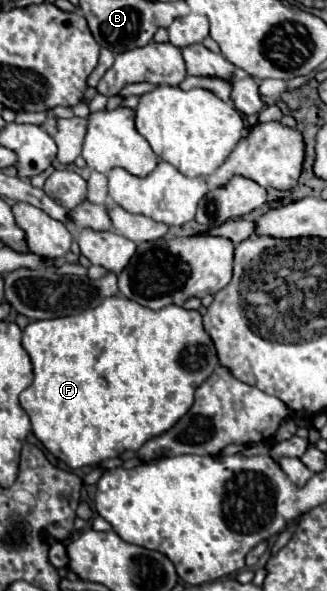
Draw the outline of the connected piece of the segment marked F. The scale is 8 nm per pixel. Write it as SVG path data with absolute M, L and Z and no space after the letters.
M109 296L97 308L89 308L89 310L85 310L81 314L75 314L75 316L63 316L63 318L53 318L53 320L31 322L23 330L23 348L31 356L35 378L33 378L33 384L19 394L19 404L29 414L31 424L33 424L33 432L43 442L43 446L53 456L57 456L61 462L65 462L71 468L97 466L99 462L103 462L107 458L115 458L115 456L123 454L125 450L139 450L147 440L151 440L151 438L167 432L181 416L185 416L189 412L189 408L193 404L195 390L211 376L211 372L219 364L213 340L203 330L201 314L197 310L185 310L181 306L175 306L175 304L165 306L161 310L151 310L147 306L137 304L135 300L125 298L125 296Z

